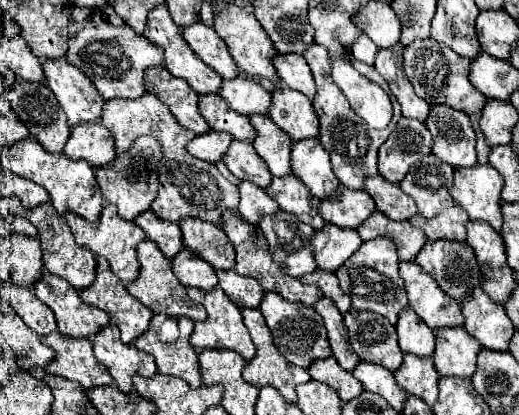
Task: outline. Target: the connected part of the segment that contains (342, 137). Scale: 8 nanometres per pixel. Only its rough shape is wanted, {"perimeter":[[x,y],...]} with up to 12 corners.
{"perimeter":[[326,48],[304,52],[316,80],[320,142],[346,188],[378,176],[380,144],[386,130],[366,126],[330,78]]}

